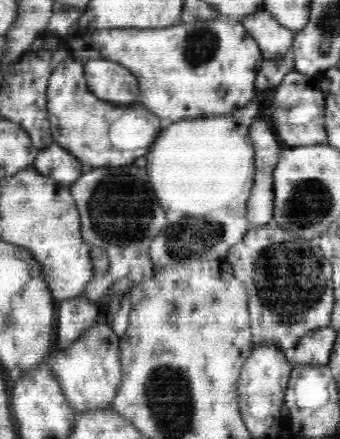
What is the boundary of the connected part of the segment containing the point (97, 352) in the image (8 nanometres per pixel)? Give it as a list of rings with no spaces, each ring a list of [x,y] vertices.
[[[102,320],[79,335],[70,346],[51,357],[54,376],[69,405],[76,413],[113,406],[122,378],[122,369],[119,336],[114,334],[109,324],[104,324]]]

